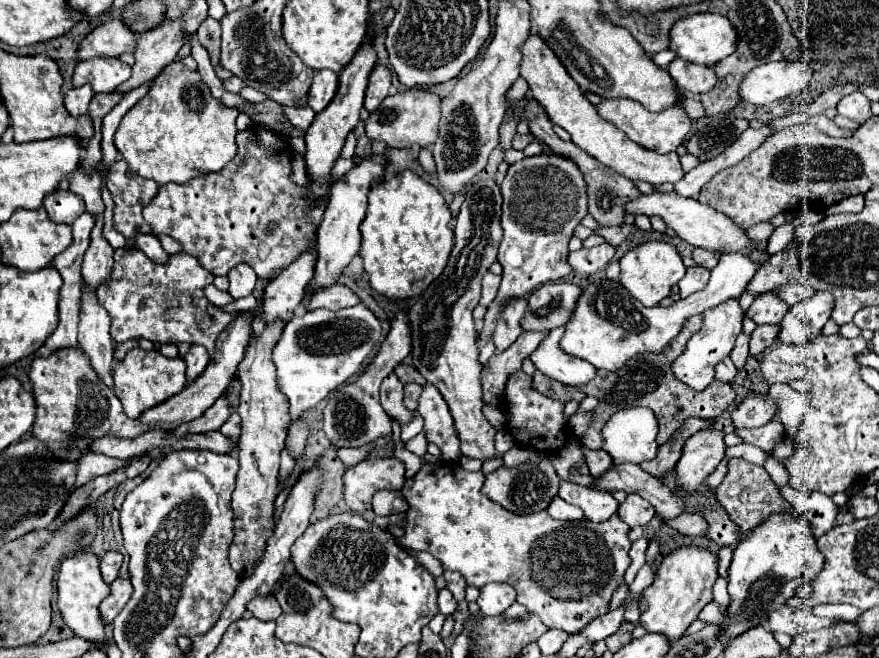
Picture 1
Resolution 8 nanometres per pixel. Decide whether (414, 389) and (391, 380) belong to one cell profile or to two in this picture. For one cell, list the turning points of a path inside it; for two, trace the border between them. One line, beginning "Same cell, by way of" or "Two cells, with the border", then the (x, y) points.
Two cells, with the border (404, 385), (403, 402), (409, 410), (415, 412)

